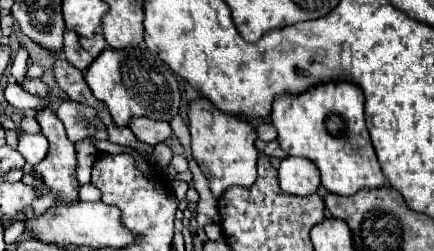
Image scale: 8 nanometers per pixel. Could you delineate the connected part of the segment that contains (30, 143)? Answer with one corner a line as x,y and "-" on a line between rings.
21,133
21,137
19,137
19,147
17,147
17,149
19,149
19,153
25,157
27,163
37,165
37,163
41,163
41,161
45,159
47,149
49,149
49,143
47,143
47,139
45,139
41,133
37,133
37,135

